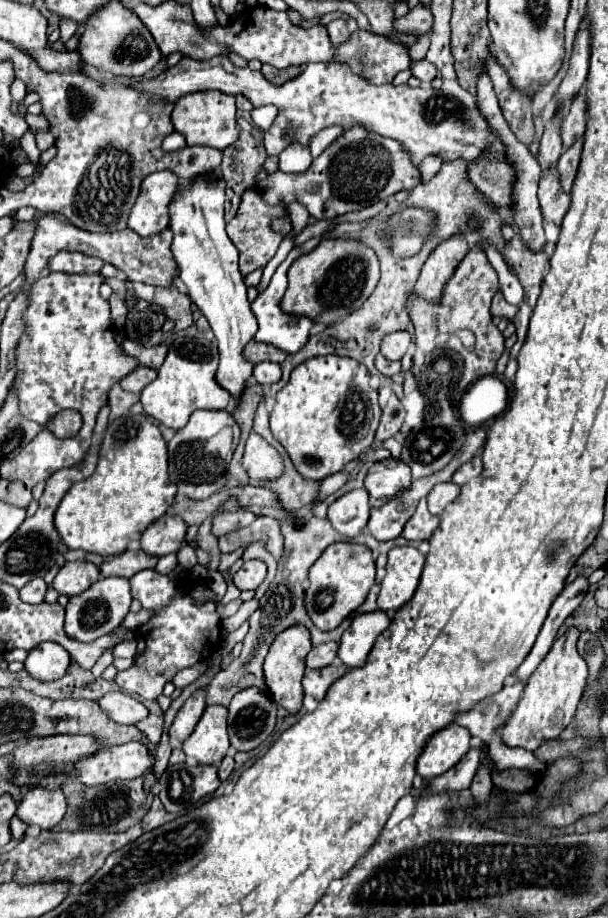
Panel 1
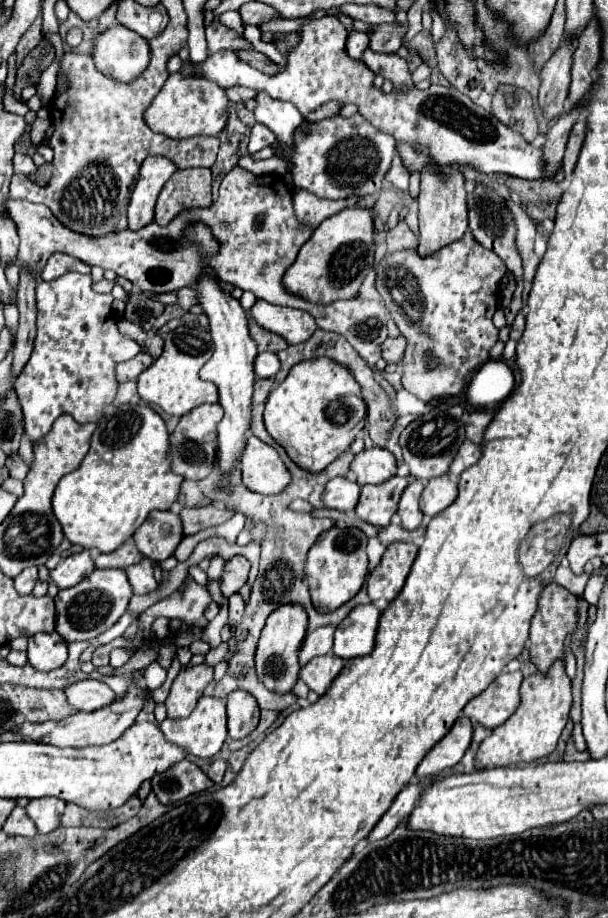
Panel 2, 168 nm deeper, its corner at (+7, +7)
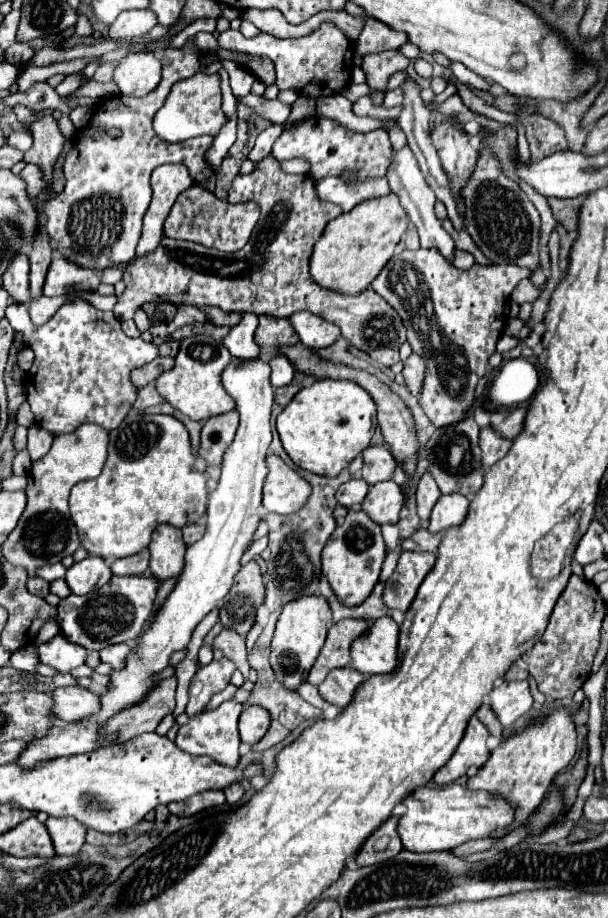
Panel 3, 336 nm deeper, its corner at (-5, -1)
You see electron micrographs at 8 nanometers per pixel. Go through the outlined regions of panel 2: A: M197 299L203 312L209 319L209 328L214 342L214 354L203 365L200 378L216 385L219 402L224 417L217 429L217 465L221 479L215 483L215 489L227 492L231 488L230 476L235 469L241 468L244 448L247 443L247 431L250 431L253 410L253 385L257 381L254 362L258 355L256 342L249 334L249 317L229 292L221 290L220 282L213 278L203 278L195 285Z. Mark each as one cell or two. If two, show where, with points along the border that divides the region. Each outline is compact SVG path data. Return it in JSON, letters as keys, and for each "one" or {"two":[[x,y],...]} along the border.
{"A":"one"}

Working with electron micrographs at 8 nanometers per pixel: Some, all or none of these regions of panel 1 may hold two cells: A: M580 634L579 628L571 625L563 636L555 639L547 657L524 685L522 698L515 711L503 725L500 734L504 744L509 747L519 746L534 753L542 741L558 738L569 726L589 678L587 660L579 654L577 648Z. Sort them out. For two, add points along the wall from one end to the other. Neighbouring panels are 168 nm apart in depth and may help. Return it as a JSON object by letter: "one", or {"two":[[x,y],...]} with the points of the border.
{"A":"one"}

